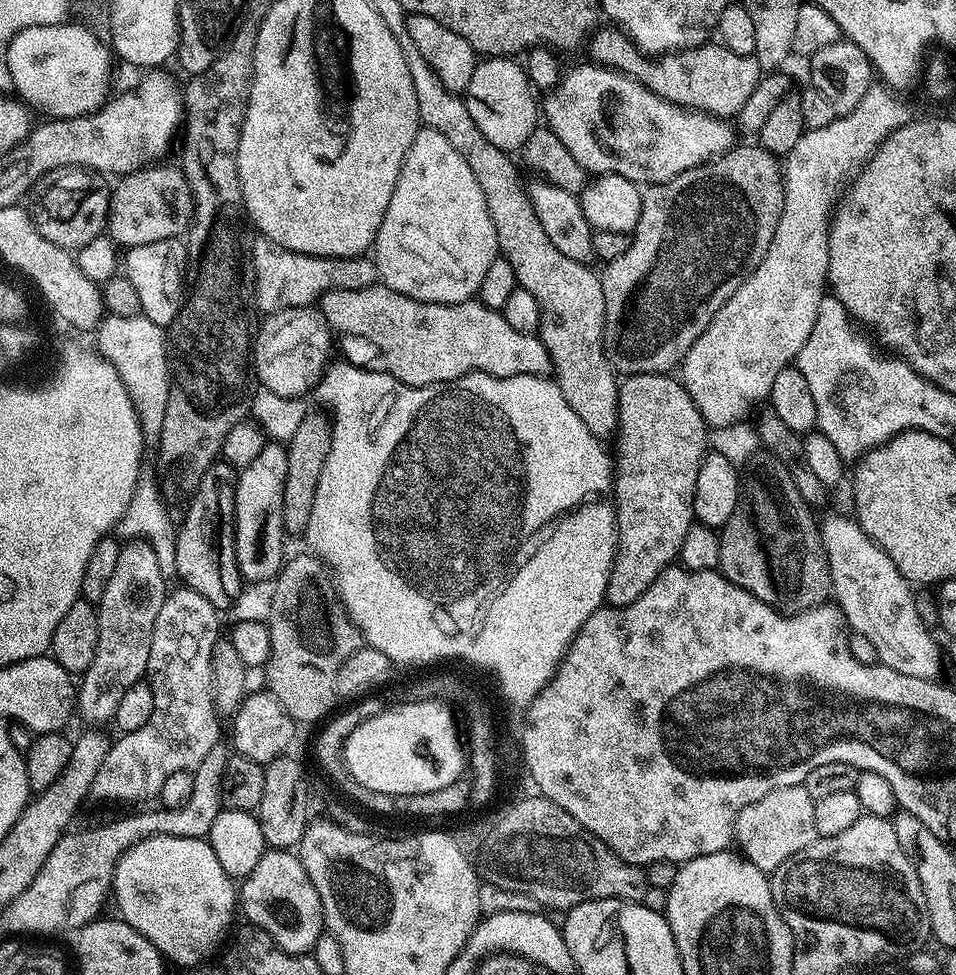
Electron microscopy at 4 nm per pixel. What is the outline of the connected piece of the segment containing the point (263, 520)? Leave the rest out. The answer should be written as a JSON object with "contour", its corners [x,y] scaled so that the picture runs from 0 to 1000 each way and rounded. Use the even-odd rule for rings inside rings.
{"contour":[[[280,453],[266,474],[250,481],[247,489],[247,510],[245,511],[245,531],[247,532],[247,579],[256,596],[272,599],[275,595],[288,596],[299,577],[297,570],[297,528],[295,527],[295,507],[299,503],[299,470],[301,461],[296,454]]]}

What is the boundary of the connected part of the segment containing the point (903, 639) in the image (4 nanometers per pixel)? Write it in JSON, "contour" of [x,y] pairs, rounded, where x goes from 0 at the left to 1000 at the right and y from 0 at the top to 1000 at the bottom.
{"contour":[[[890,528],[866,529],[857,534],[858,554],[870,590],[870,611],[890,647],[903,650],[914,662],[916,676],[939,691],[979,697],[983,665],[976,649],[960,634],[955,600],[935,581]]]}

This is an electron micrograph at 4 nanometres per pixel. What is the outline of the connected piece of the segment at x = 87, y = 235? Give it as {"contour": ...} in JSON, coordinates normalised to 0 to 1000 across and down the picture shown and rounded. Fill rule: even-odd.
{"contour":[[[62,172],[47,178],[31,195],[31,221],[38,237],[56,252],[78,256],[98,248],[110,237],[113,228],[115,189],[108,179],[90,172]]]}

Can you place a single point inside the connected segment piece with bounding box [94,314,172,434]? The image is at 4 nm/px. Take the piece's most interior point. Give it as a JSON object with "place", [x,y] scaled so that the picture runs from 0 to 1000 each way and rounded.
{"place":[143,357]}

